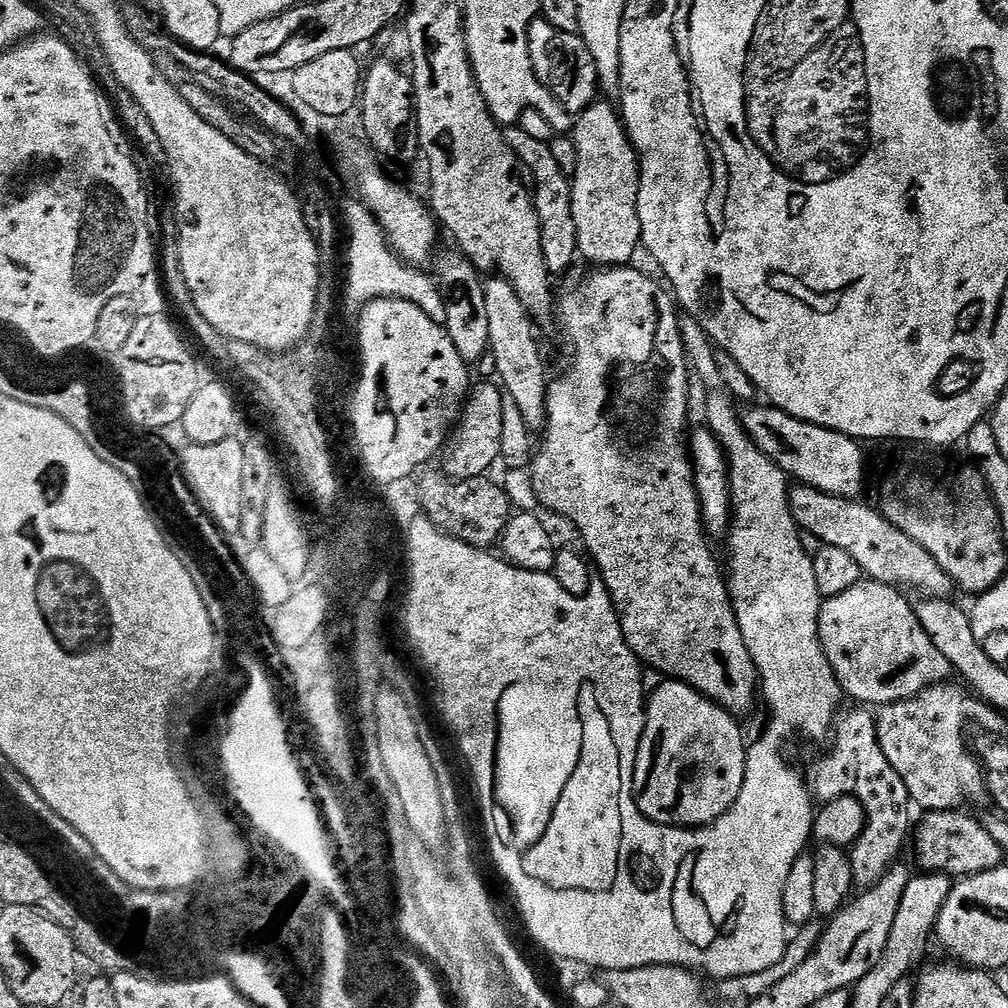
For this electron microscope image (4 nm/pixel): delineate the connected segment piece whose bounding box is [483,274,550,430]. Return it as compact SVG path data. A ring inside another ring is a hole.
M499 274L483 281L486 294L486 315L490 321L490 342L488 347L494 354L496 363L495 379L499 387L509 391L515 399L515 405L522 410L522 417L532 430L543 429L548 418L548 385L550 375L544 370L544 356L540 353L540 344L536 341L534 321L529 316L522 298Z

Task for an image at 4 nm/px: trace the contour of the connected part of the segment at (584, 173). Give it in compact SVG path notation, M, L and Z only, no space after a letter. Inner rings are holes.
M597 102L591 104L585 112L575 117L576 129L570 132L578 150L576 169L571 172L572 209L574 226L578 234L579 255L584 256L592 266L624 266L641 247L640 223L638 222L638 186L640 185L640 162L632 140L628 136L621 113L611 103Z

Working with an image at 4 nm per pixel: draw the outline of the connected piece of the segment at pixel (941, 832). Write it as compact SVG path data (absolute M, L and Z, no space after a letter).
M962 810L950 812L929 811L924 820L924 841L920 844L920 864L925 873L943 874L949 878L976 876L1005 863L1006 854L990 838L979 819L966 816Z

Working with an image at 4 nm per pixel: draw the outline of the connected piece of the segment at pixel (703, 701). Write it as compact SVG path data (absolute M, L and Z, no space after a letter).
M671 678L663 681L665 684L660 684L652 692L652 697L649 695L646 700L644 709L644 732L640 736L640 745L634 754L636 760L636 769L631 769L630 772L630 787L636 798L636 805L640 813L647 820L653 820L659 824L669 824L671 828L702 828L706 824L713 824L718 817L726 814L726 810L730 810L730 806L734 806L734 798L738 798L738 794L742 790L742 782L746 774L746 758L748 757L748 748L746 740L744 744L744 732L740 729L740 724L735 715L721 708L715 700L709 700L707 696L703 696L695 688L691 688L689 684L684 684L680 680Z

